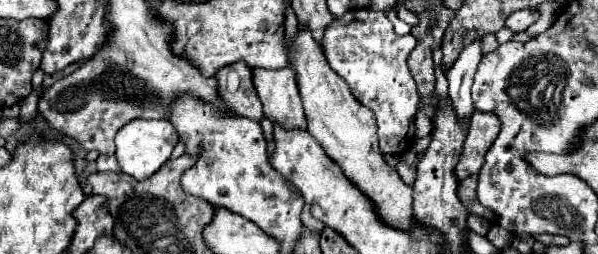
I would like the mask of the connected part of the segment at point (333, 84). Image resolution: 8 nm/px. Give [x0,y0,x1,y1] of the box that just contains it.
[289,31,415,229]

